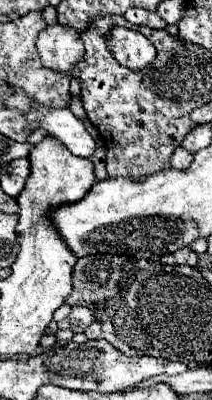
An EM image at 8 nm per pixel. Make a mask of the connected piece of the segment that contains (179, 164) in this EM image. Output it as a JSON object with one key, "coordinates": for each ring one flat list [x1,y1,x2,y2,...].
{"coordinates":[[176,148,176,152,170,158,170,164,172,164,174,170,182,172,182,170,186,170,192,164,192,154,188,154,184,148]]}

